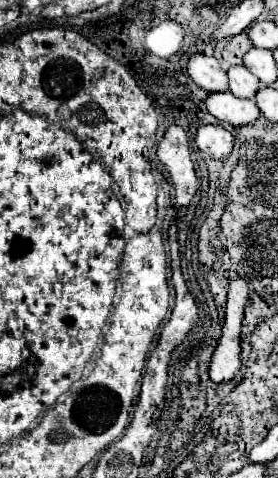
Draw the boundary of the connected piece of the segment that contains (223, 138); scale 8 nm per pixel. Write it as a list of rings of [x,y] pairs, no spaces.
[[[202,125],[196,133],[198,149],[212,159],[228,159],[234,149],[234,137],[220,125]]]

